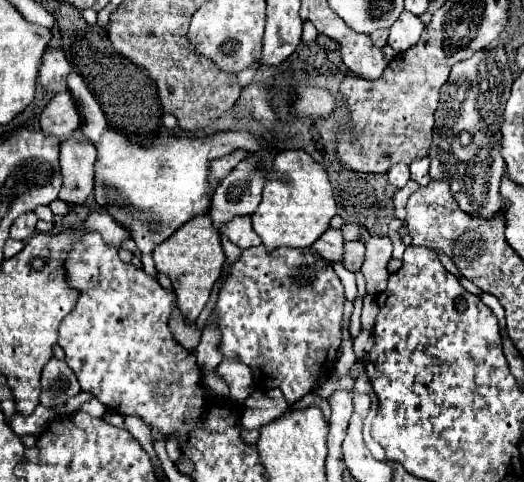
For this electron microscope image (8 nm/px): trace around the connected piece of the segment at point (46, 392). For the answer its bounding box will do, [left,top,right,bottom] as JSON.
[40,358,80,408]

